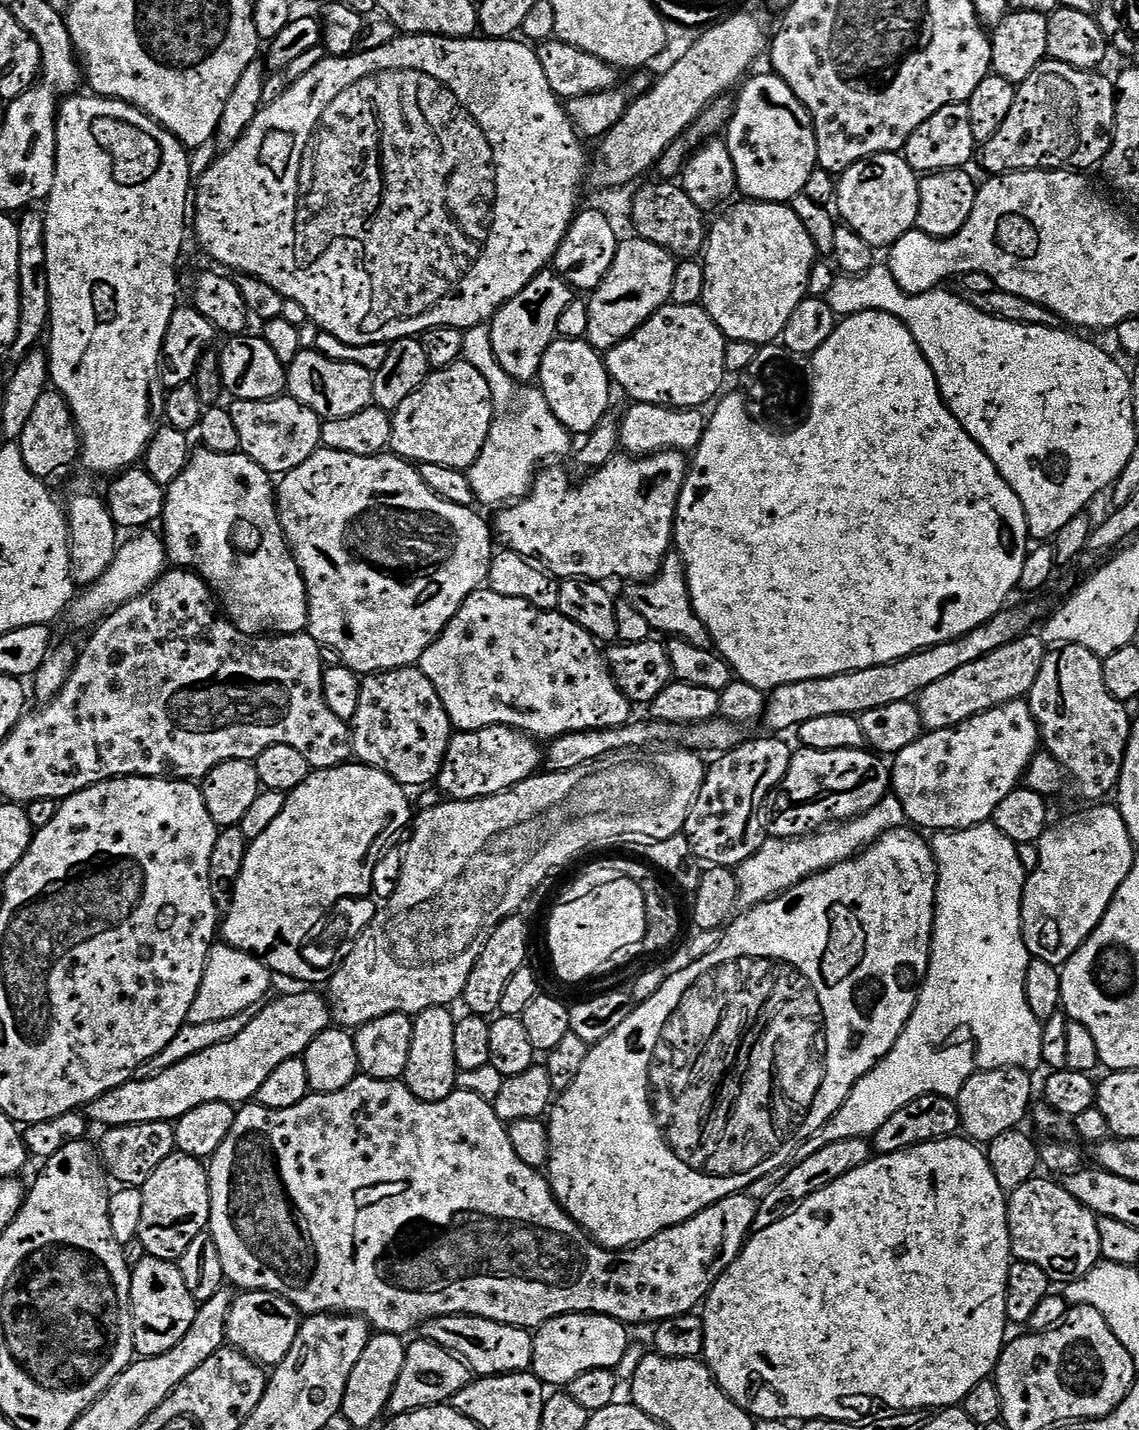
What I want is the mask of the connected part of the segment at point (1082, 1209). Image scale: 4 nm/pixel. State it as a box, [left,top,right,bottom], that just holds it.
[1008,1178,1101,1286]

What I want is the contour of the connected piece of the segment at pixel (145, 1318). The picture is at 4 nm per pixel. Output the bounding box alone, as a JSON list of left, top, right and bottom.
[130,1255,197,1358]

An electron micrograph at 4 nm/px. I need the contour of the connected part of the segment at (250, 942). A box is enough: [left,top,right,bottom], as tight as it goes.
[222,762,414,986]

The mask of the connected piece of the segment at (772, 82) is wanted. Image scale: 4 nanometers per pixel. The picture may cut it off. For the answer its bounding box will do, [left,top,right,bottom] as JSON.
[726,75,818,204]

